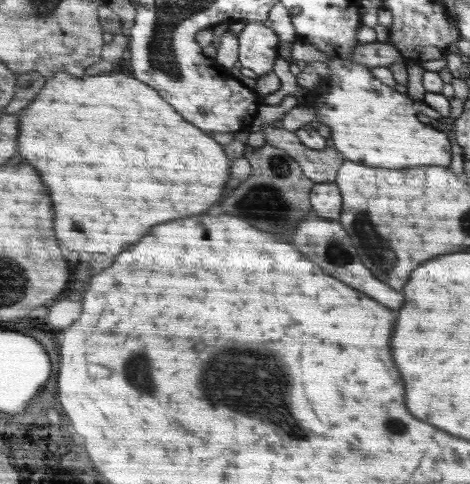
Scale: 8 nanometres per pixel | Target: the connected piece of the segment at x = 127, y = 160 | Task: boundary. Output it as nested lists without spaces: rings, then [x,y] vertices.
[[[57,73],[41,97],[23,113],[21,155],[41,171],[53,193],[59,239],[73,251],[85,253],[109,251],[117,255],[145,237],[153,225],[209,211],[221,199],[229,179],[229,157],[223,155],[223,146],[185,121],[155,89],[125,73],[87,79]]]

